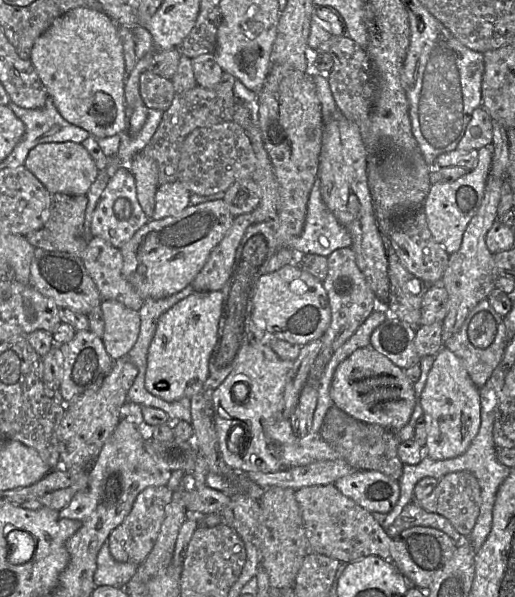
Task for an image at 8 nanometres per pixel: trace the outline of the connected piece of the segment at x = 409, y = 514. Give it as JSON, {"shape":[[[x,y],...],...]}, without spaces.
{"shape":[[[413,501],[408,503],[395,521],[384,530],[393,539],[402,531],[414,526],[432,527],[441,530],[456,544],[462,544],[463,539],[466,538],[459,534],[445,517],[437,513],[428,512]]]}

